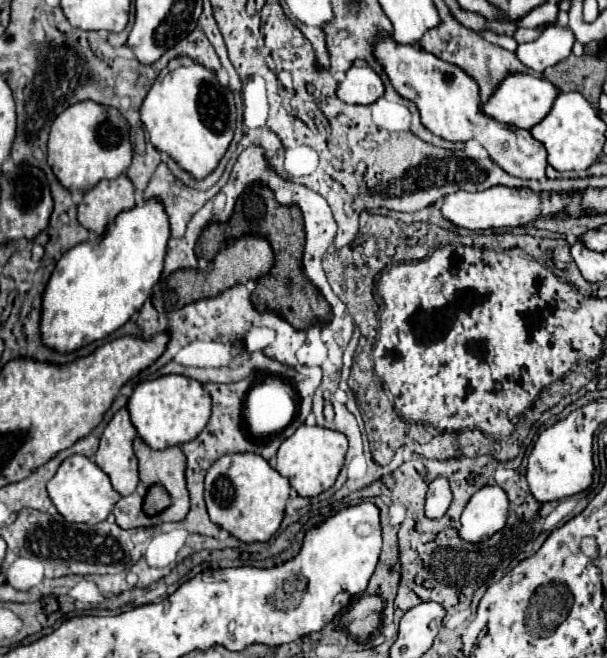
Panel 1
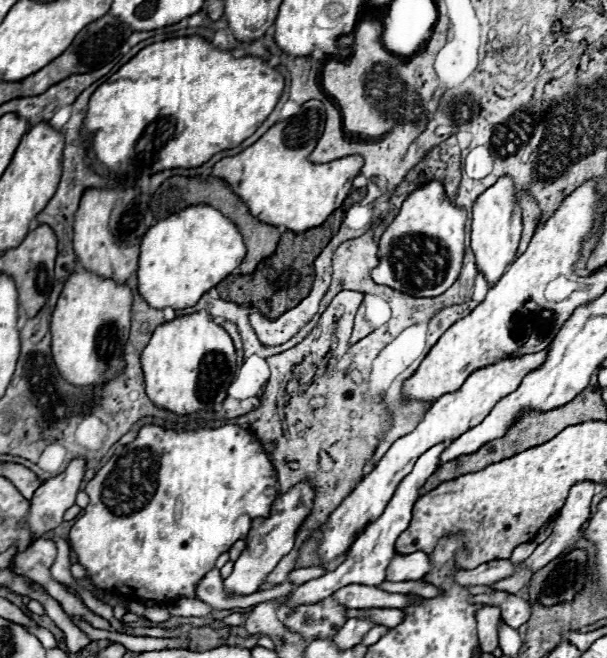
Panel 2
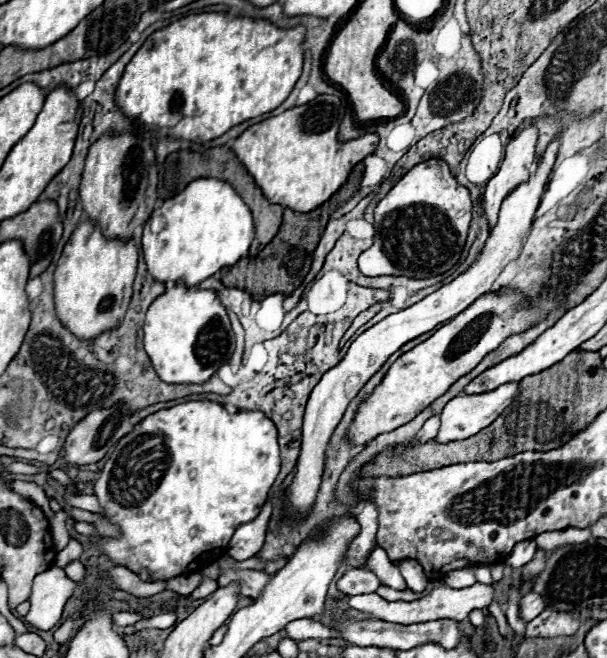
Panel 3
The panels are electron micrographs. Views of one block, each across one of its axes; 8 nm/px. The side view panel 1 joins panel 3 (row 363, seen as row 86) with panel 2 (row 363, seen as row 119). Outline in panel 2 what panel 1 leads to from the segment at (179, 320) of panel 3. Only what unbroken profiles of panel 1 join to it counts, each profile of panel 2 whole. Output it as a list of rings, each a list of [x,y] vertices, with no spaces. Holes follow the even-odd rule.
[[[200,310],[188,316],[176,316],[174,320],[160,324],[154,330],[148,346],[142,350],[140,362],[144,370],[148,398],[156,406],[166,408],[174,414],[192,414],[192,412],[202,412],[210,408],[214,400],[224,400],[226,388],[232,382],[232,376],[236,372],[236,350],[230,334],[212,320],[208,310]]]

